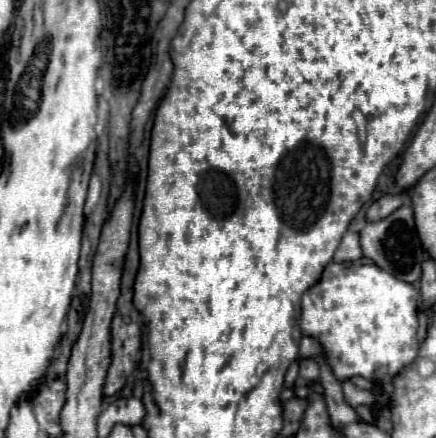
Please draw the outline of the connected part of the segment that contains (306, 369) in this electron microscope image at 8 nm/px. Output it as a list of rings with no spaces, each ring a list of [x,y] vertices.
[[[301,358],[299,360],[299,378],[315,382],[319,378],[319,366],[317,366],[317,362],[311,360],[311,358]]]

